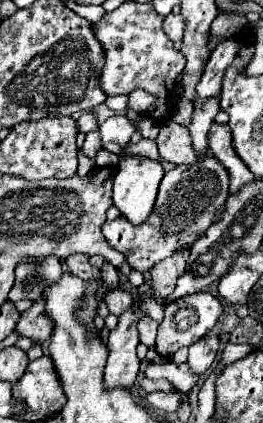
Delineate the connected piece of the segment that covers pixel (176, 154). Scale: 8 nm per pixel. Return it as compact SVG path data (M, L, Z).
M166 120L160 124L160 134L156 138L156 144L162 160L168 160L176 166L196 162L188 128L176 124L174 120Z

